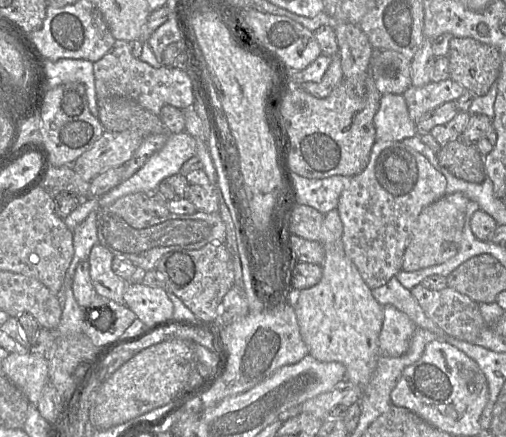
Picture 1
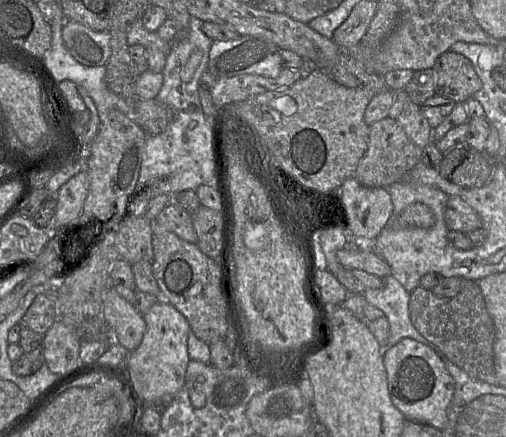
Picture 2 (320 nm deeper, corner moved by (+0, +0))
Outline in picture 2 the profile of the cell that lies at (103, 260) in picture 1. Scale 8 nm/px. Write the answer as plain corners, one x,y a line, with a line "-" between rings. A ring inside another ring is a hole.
109,285
103,292
102,317
116,333
117,342
128,351
133,351
143,339
146,324
143,315
122,298
114,287

